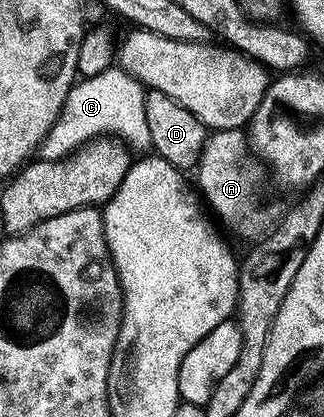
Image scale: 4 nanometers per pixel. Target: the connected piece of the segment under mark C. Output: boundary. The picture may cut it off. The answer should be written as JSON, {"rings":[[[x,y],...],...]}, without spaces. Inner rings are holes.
{"rings":[[[111,68],[91,78],[82,78],[81,80],[75,81],[74,87],[68,92],[66,102],[62,106],[62,111],[56,120],[56,124],[52,124],[48,136],[42,141],[40,147],[41,157],[47,161],[66,158],[70,154],[73,154],[85,142],[91,142],[93,138],[103,136],[113,136],[115,139],[121,140],[131,147],[149,147],[148,120],[144,120],[145,99],[146,90],[142,83],[121,68]]]}

